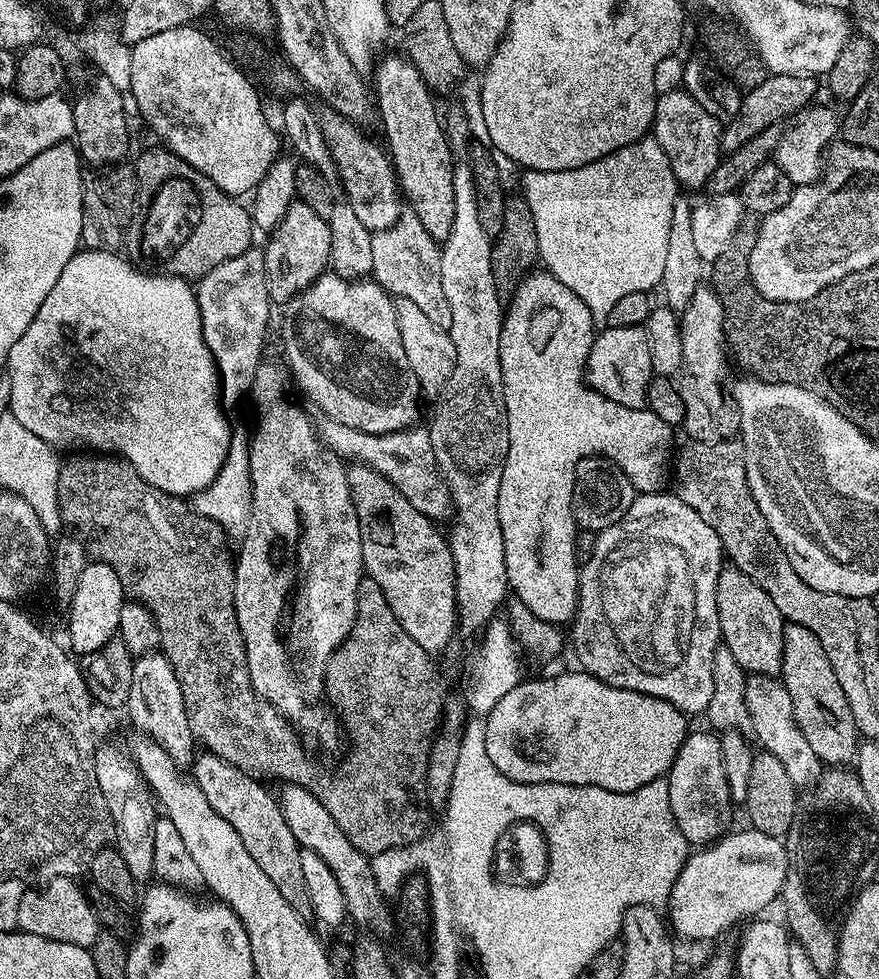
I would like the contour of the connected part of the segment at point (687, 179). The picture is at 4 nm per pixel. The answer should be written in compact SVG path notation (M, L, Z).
M686 91L661 92L656 98L654 135L658 146L666 150L666 158L670 158L670 170L674 170L677 185L681 189L703 189L722 159L721 121L706 114L706 110L702 110L702 106L698 106Z

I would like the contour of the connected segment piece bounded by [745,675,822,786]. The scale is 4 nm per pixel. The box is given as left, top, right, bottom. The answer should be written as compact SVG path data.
M749 675L746 684L746 706L748 707L748 721L750 729L756 734L755 743L763 751L774 754L778 762L790 774L790 782L798 786L815 785L822 775L822 765L818 754L806 742L806 734L796 725L794 718L794 702L790 702L790 694L784 688L783 679L774 676Z

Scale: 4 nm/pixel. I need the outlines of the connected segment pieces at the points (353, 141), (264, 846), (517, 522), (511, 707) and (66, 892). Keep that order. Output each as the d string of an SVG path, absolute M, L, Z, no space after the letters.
M331 110L319 113L320 125L328 139L330 150L336 159L336 169L340 175L340 183L344 186L344 193L348 196L350 207L369 232L381 232L390 226L402 214L402 193L400 181L396 179L396 169L392 167L389 153L380 148L372 140L367 140L359 132L353 121Z
M212 752L197 753L190 766L190 774L206 796L206 802L234 827L250 858L265 871L266 878L277 887L282 898L290 902L300 915L307 915L311 904L302 871L302 849L281 812L279 799L273 793L271 795L266 788L268 786L257 777L238 770Z
M536 270L524 277L524 280L517 285L515 292L511 293L509 300L512 301L509 304L507 301L506 304L504 325L502 326L500 345L498 346L498 358L502 362L502 386L504 387L504 401L506 402L508 433L510 434L510 446L502 470L502 486L498 486L498 522L502 526L502 542L506 550L508 587L514 593L514 596L516 592L515 599L519 603L525 604L538 618L542 618L548 624L568 626L575 620L576 610L580 606L581 565L576 558L578 525L571 514L556 516L556 504L571 505L578 462L588 456L603 454L607 459L613 460L615 464L622 465L637 493L659 492L665 487L664 479L667 476L669 479L670 476L670 461L674 456L674 448L672 452L672 432L674 432L674 428L673 425L662 422L662 418L658 418L658 414L648 411L647 407L627 408L626 406L618 406L618 402L610 402L610 398L598 394L587 384L588 351L594 339L594 325L590 310L586 310L586 302L582 302L582 298L578 298L578 294L574 294L574 290L570 290L570 286L562 286L562 282L558 278L554 278L552 273L547 270Z
M575 670L576 672L560 672L557 676L544 676L541 680L529 680L524 678L520 684L514 686L512 690L496 706L492 712L487 713L484 725L486 726L486 754L490 754L490 762L519 784L573 784L574 786L598 786L602 790L611 792L633 792L650 782L667 777L672 768L674 758L682 746L682 742L688 737L690 725L689 717L685 713L679 712L670 702L662 698L647 696L634 690L625 688L615 688L598 678L591 676L589 672Z
M59 876L43 886L32 886L24 891L22 903L18 905L19 931L38 934L38 938L50 938L54 942L70 942L74 946L91 949L102 925L88 900L87 891L83 887L80 889L76 883L71 876Z

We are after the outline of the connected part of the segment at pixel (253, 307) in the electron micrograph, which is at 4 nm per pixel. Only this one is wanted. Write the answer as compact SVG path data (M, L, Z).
M256 246L248 248L199 277L196 301L202 318L203 337L216 364L221 399L225 403L234 402L251 391L254 374L264 354L262 346L272 301L266 287L263 251Z

